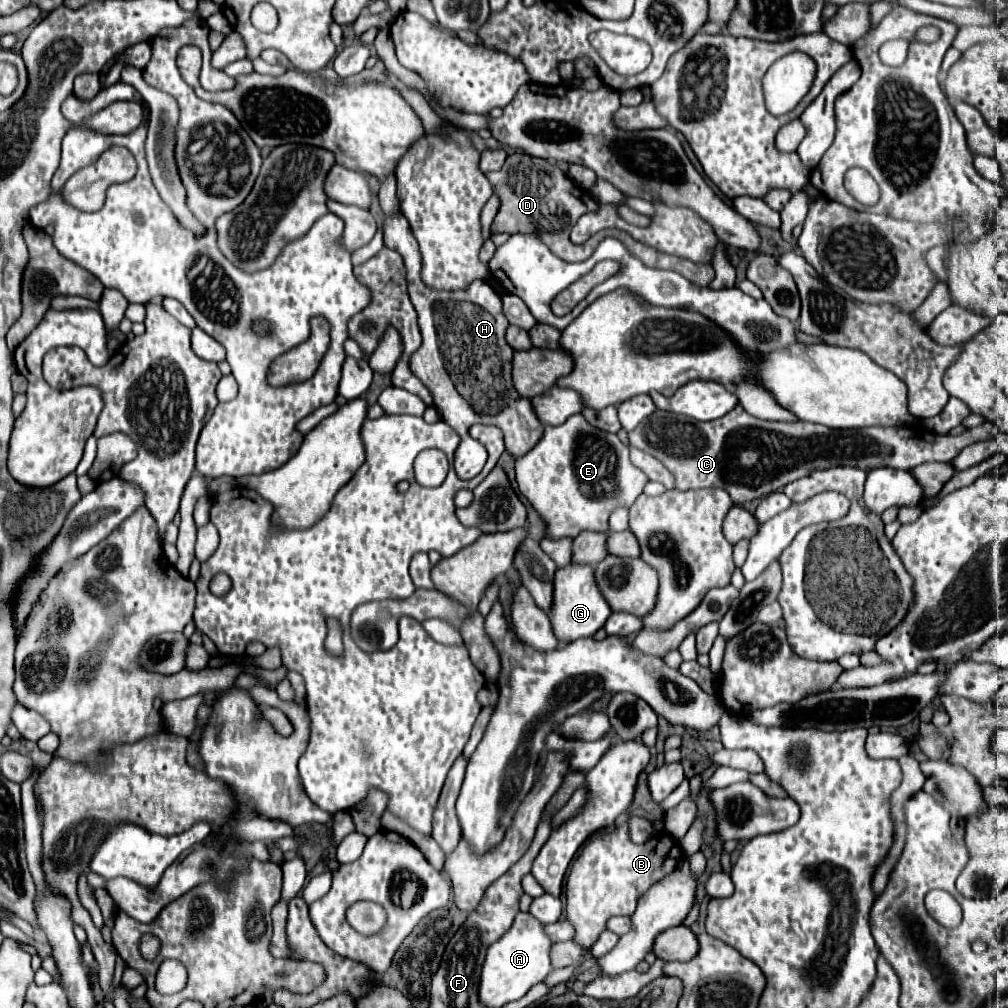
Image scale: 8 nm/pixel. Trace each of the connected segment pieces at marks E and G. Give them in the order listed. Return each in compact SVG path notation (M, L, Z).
M575 414L567 418L559 426L545 426L541 440L521 458L515 460L517 484L521 494L533 504L533 508L547 522L547 538L575 538L583 530L607 530L609 514L615 506L631 506L635 498L643 492L647 476L635 468L629 460L627 446L619 440L617 434L603 432L591 426L583 414Z
M571 562L569 566L559 568L555 572L555 602L549 616L551 616L555 636L559 638L561 644L593 636L599 628L605 626L607 618L611 616L611 608L607 606L607 600L603 598L597 586L593 566Z

